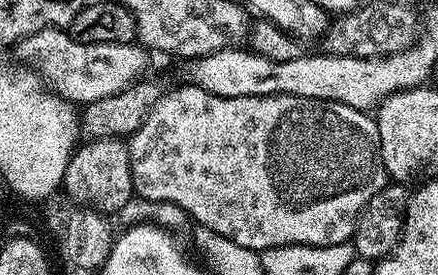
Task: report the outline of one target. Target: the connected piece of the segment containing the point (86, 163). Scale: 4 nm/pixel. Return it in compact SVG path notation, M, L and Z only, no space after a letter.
M94 138L78 145L67 164L63 190L72 201L90 210L116 215L135 198L128 145L120 138Z

